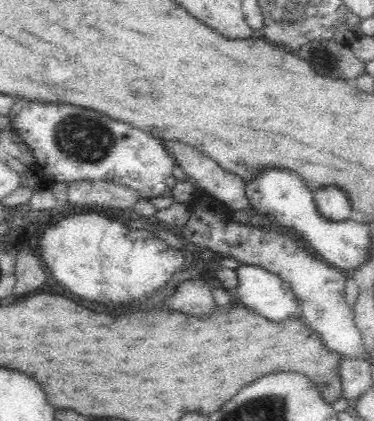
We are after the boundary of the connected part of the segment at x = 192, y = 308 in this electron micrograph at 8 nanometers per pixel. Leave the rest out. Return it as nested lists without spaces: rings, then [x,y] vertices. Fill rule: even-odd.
[[[187,280],[179,283],[177,290],[167,298],[167,306],[177,312],[205,318],[218,306],[213,297],[213,288],[205,280]]]

